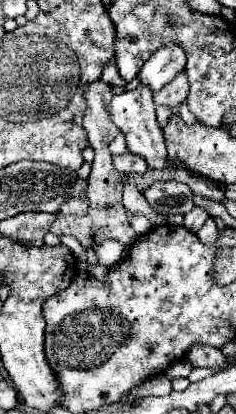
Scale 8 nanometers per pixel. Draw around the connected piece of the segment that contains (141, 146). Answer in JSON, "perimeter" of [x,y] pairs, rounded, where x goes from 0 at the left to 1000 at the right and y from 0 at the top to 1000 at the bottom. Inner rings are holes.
{"perimeter":[[[581,210],[572,220],[530,220],[513,229],[487,229],[462,254],[462,273],[479,297],[504,307],[504,316],[530,326],[538,360],[555,370],[597,374],[631,408],[716,408],[716,384],[708,384],[708,355],[691,336],[691,316],[665,302],[657,287],[657,254],[648,254],[648,225],[623,210]]]}

